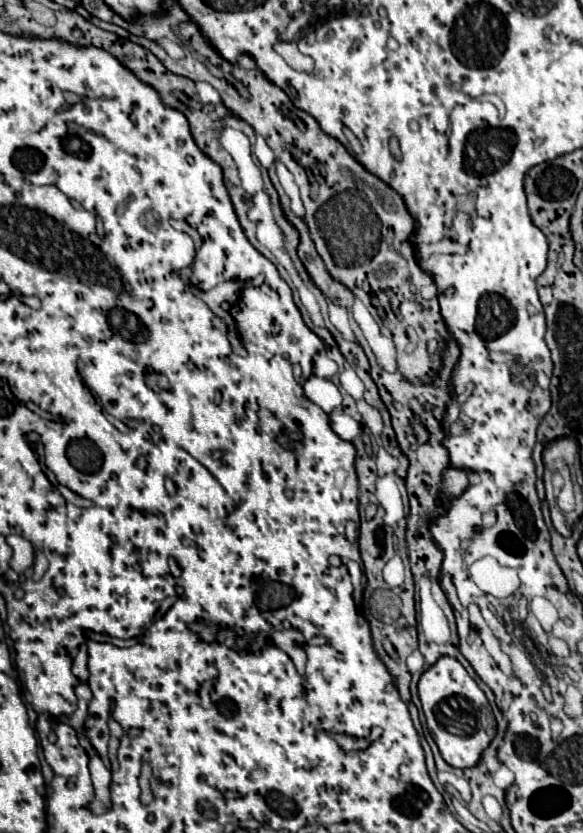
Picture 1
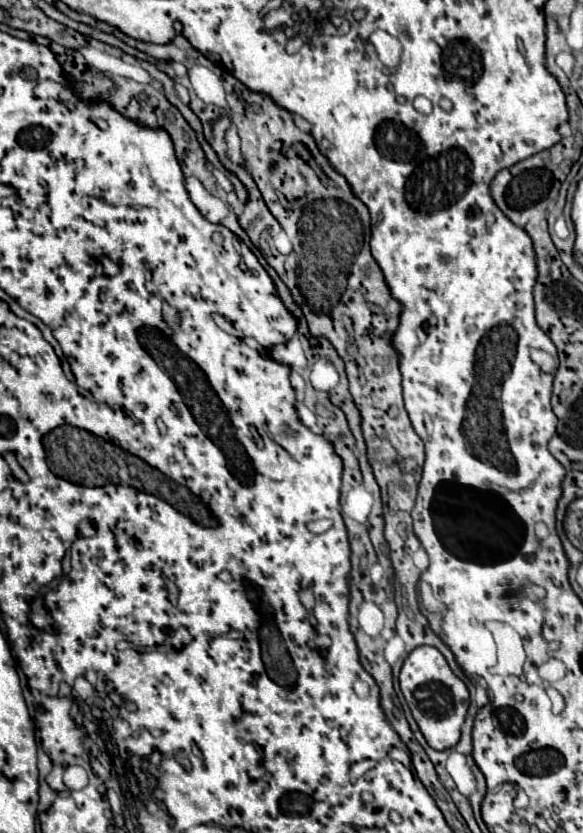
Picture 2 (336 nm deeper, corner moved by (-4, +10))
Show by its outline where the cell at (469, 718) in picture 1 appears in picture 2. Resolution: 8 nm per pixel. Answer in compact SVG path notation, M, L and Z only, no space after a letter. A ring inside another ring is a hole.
M418 646L408 654L400 668L400 690L406 698L406 704L434 750L448 750L460 740L460 726L468 710L468 690L460 678L456 678L444 660L444 656L434 646Z

